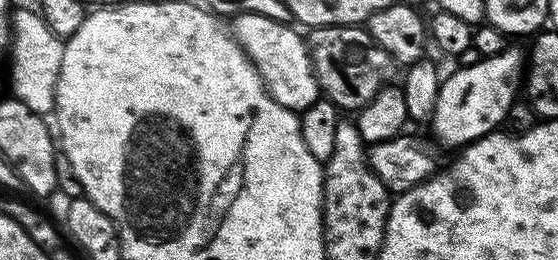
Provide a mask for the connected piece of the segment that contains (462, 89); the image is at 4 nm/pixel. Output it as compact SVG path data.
M503 47L496 56L481 58L472 65L462 66L443 79L432 117L434 132L446 144L465 146L495 131L510 112L514 95L524 80L524 52Z

